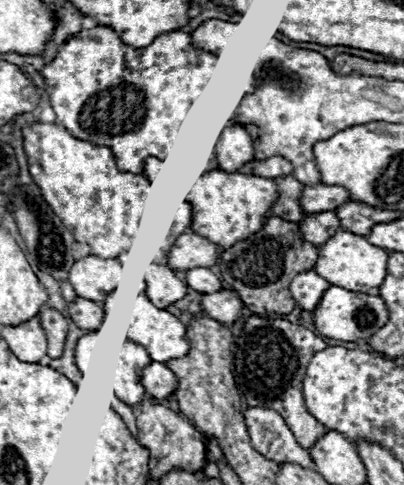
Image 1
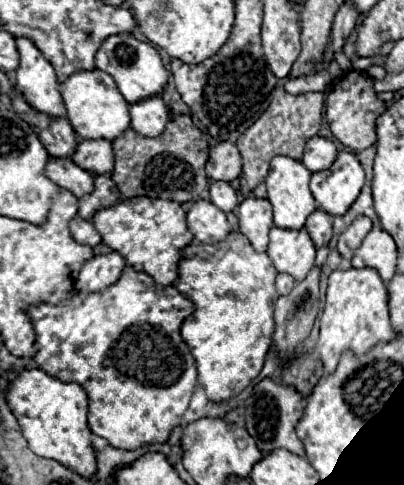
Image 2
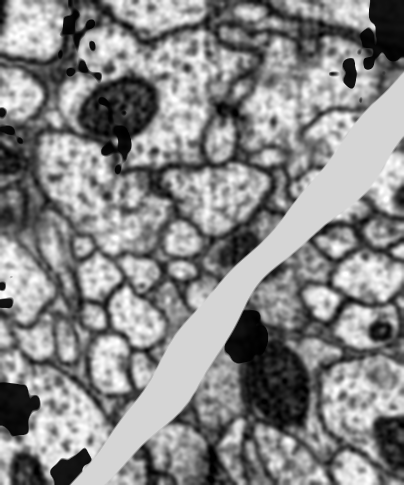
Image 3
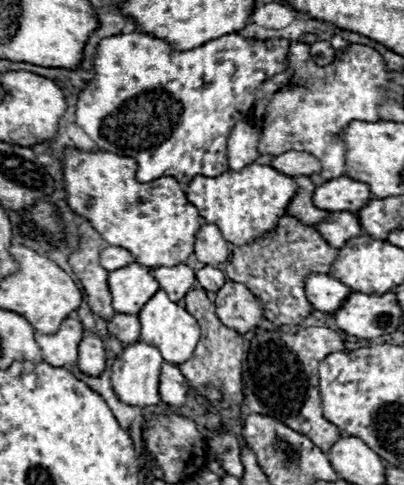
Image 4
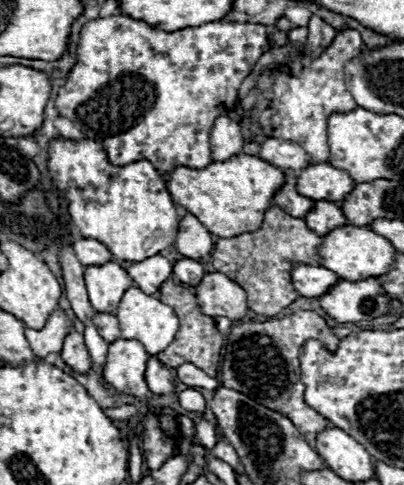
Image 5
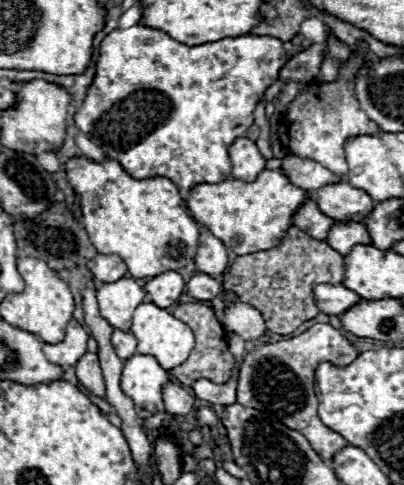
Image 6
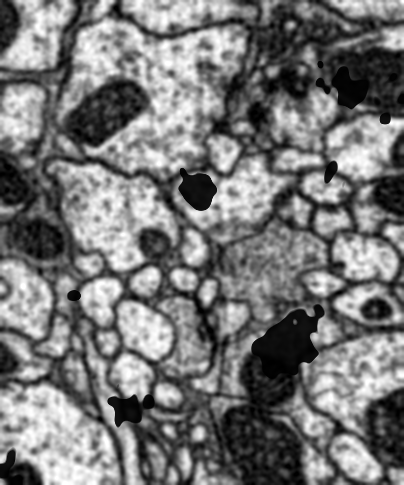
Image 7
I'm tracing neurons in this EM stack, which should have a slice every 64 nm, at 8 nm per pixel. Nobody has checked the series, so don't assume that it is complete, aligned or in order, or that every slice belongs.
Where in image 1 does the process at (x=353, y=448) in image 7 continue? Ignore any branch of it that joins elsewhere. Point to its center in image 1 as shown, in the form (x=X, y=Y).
(x=335, y=458)

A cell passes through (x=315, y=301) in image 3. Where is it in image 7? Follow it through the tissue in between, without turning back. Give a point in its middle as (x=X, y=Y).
(x=321, y=285)

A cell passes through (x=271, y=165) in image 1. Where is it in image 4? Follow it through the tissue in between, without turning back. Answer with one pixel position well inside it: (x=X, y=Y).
(x=292, y=163)

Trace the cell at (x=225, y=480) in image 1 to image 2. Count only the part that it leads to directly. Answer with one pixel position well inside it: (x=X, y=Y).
(x=345, y=18)

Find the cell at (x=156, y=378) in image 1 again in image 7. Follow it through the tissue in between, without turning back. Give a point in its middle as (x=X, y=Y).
(x=166, y=394)

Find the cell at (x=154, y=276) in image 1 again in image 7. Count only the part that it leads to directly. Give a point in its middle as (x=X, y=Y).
(x=146, y=283)

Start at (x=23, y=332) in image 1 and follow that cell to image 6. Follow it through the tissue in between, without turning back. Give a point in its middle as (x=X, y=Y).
(x=69, y=352)

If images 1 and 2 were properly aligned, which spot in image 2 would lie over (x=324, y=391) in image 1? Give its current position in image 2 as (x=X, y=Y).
(x=210, y=32)

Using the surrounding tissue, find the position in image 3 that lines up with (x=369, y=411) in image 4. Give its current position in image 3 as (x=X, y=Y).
(x=375, y=427)

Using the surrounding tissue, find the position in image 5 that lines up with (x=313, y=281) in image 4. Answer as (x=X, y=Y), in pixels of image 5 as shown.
(x=291, y=266)

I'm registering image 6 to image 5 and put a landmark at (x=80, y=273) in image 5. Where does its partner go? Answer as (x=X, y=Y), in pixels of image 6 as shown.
(x=93, y=287)

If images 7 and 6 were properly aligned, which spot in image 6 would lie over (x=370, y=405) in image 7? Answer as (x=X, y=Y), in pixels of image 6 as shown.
(x=386, y=424)

